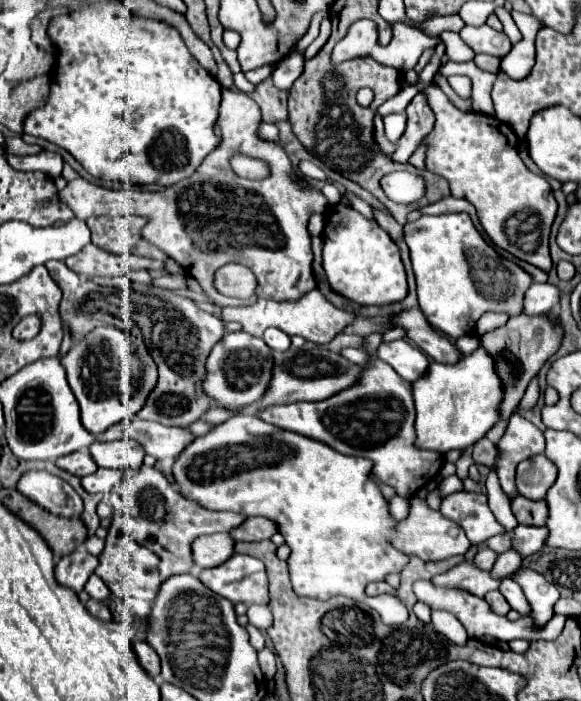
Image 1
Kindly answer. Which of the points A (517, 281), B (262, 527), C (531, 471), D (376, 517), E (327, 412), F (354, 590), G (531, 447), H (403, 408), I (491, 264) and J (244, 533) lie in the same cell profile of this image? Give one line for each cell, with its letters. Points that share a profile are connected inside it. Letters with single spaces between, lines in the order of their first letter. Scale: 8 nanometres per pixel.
A I
B J
C
D F
E H
G

